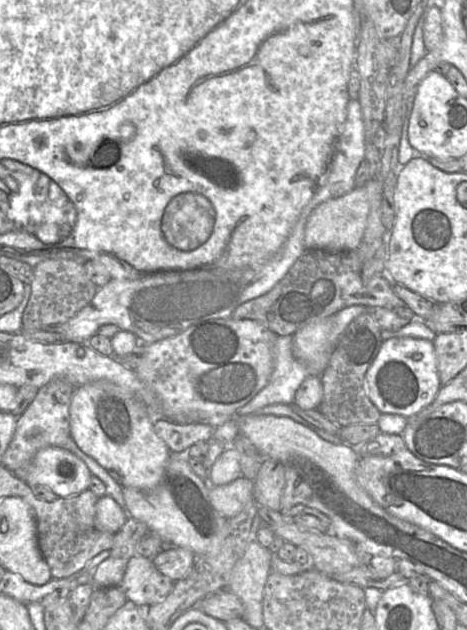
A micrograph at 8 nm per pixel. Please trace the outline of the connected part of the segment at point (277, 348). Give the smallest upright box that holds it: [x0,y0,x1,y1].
[237,336,316,414]

